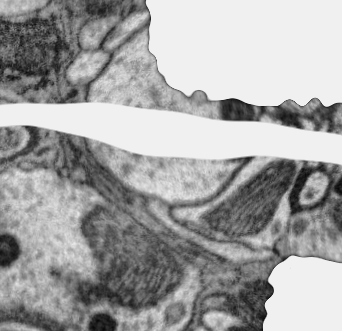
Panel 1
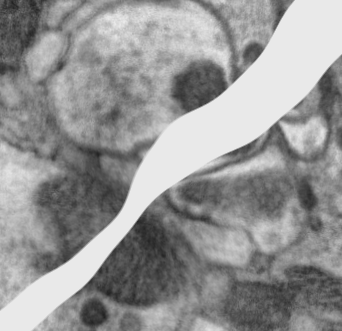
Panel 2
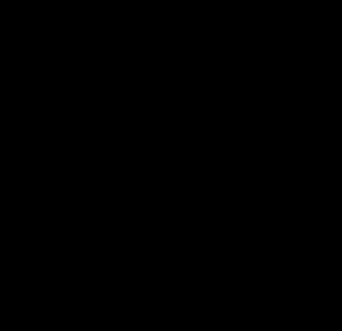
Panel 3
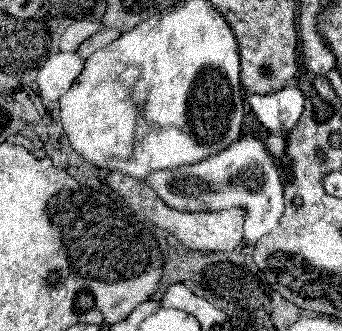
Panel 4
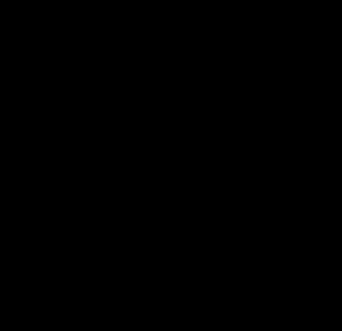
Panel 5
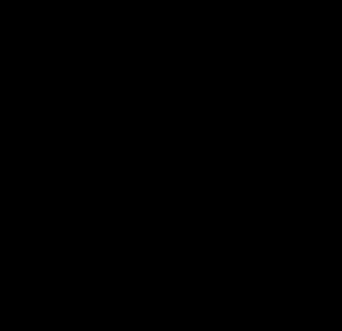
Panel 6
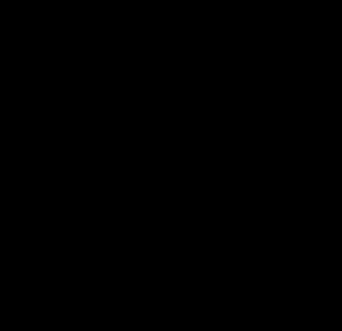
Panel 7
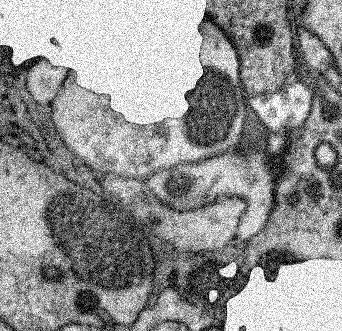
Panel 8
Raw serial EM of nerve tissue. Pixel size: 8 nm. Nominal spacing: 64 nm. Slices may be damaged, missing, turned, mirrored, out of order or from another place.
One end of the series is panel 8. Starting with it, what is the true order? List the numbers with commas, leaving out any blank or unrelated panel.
8, 4, 2, 1

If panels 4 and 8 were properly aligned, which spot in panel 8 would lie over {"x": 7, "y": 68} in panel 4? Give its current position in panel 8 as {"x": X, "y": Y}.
{"x": 4, "y": 68}

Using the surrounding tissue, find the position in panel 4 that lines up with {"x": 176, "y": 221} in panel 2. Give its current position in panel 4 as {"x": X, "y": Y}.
{"x": 173, "y": 215}

